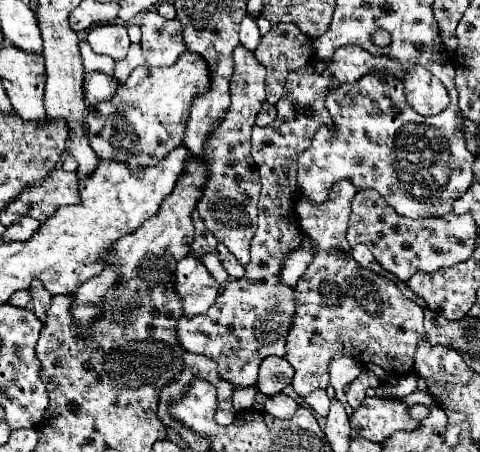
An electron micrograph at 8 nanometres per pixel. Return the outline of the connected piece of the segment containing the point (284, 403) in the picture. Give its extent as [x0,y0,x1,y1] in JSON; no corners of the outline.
[264,393,298,419]

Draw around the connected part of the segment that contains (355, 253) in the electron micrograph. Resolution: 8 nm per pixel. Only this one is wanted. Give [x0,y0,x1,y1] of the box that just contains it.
[352,245,386,273]

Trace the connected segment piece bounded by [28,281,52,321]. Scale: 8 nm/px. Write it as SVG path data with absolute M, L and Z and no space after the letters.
M32 281L32 289L28 289L28 291L30 291L30 297L32 297L32 311L36 313L36 317L40 321L44 321L52 295L44 289L44 285L40 285L40 281Z

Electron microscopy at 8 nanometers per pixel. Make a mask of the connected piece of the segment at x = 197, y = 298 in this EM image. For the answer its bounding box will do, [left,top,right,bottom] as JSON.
[176,255,220,317]

